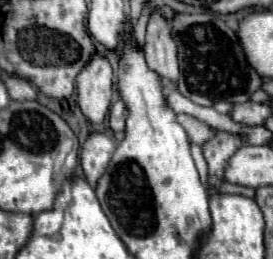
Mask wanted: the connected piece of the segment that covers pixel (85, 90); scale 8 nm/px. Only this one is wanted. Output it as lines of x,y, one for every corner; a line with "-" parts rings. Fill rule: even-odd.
99,51
91,55
87,65
77,75
79,107
83,115
93,123
101,123
107,117
113,95
111,79
113,79
113,69
107,57

